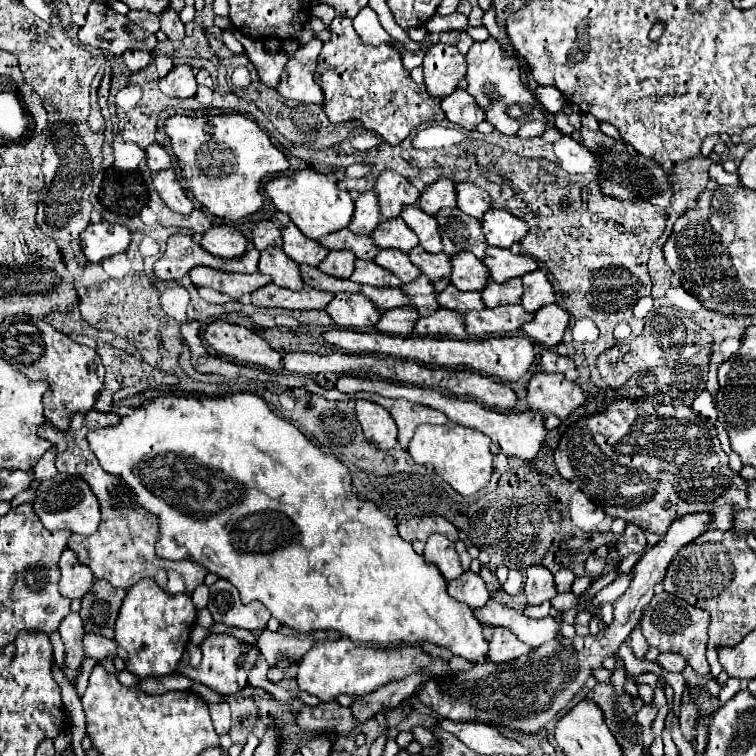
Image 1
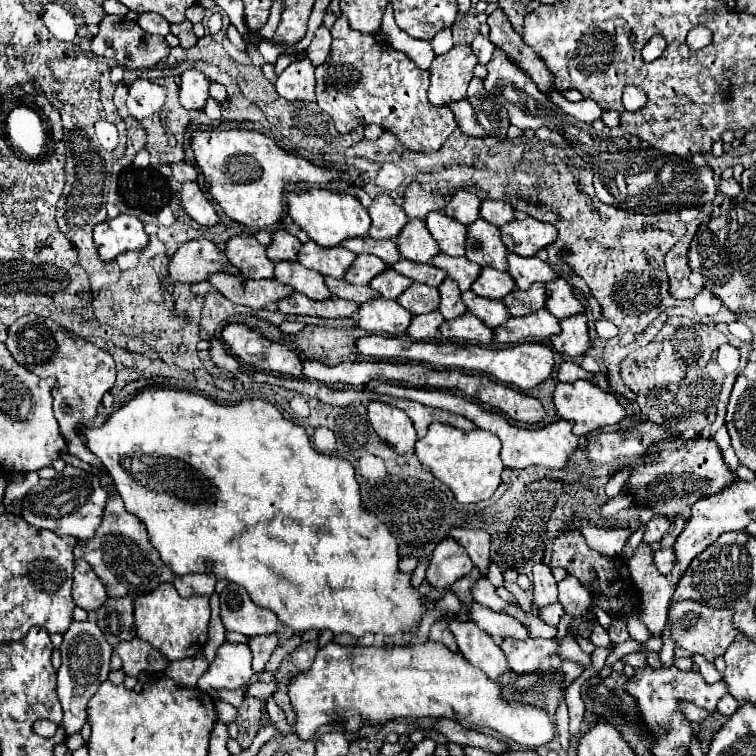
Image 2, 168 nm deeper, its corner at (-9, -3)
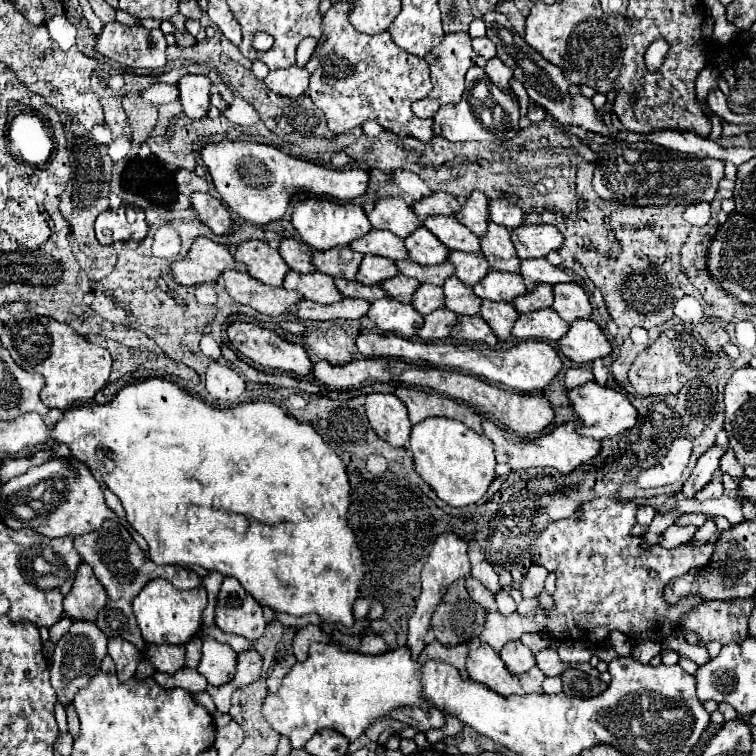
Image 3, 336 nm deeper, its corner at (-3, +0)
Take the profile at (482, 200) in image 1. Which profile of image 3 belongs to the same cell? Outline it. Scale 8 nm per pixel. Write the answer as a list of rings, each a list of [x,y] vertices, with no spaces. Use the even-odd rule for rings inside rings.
[[[490,200],[490,220],[514,230],[524,224],[524,212],[508,200]]]

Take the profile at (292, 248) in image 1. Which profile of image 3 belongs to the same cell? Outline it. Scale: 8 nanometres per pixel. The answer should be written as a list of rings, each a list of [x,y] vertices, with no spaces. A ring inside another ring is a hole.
[[[332,248],[328,252],[314,252],[312,262],[320,272],[328,276],[354,280],[362,262],[362,254],[354,252],[352,248]]]

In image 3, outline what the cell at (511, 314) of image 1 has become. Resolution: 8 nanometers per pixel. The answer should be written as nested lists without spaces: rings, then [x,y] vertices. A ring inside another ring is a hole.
[[[540,310],[532,314],[520,314],[520,318],[514,324],[512,336],[518,340],[552,340],[558,342],[566,332],[570,324],[564,322],[556,310]]]

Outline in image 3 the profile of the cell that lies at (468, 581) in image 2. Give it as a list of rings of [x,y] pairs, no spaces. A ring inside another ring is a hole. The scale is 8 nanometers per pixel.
[[[456,580],[432,616],[432,630],[444,646],[472,644],[480,638],[484,622],[486,610],[468,596],[464,580]]]

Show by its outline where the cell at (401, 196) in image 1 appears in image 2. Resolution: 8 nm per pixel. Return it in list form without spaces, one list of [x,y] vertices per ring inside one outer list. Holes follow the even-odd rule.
[[[412,181],[406,191],[404,191],[404,203],[402,209],[408,217],[416,217],[416,219],[426,219],[426,215],[430,211],[442,211],[442,207],[446,205],[446,199],[438,193],[432,191],[424,191],[416,181]]]

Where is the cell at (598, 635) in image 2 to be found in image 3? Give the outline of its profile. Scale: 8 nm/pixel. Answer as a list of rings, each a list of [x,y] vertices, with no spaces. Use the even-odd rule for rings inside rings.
[[[638,642],[634,646],[634,658],[638,658],[640,662],[650,662],[654,656],[658,656],[662,652],[662,646],[658,642]],[[638,646],[638,650],[636,650]]]

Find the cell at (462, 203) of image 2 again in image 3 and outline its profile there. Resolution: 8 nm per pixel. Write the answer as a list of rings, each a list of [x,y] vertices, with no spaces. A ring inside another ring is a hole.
[[[472,192],[464,208],[456,214],[456,220],[472,230],[476,236],[484,236],[488,230],[488,198],[482,192]]]

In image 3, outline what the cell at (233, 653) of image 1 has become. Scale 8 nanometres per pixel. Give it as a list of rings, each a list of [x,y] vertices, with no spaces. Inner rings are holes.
[[[202,638],[204,650],[198,664],[198,672],[212,686],[222,686],[234,678],[236,672],[236,652],[228,644],[220,644],[212,638]]]

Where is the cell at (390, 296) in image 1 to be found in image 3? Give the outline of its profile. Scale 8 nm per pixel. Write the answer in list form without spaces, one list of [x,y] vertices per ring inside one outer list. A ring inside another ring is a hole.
[[[422,284],[418,290],[416,290],[416,296],[414,296],[414,302],[412,306],[422,314],[430,314],[438,308],[444,308],[444,292],[440,286],[432,286],[432,284]]]

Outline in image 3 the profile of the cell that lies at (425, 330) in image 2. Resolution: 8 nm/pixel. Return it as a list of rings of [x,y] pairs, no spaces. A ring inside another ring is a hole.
[[[448,308],[434,310],[432,314],[426,316],[426,322],[420,328],[418,336],[422,340],[444,340],[444,338],[450,336],[456,320],[458,320],[458,314],[452,312],[452,310],[448,310]]]

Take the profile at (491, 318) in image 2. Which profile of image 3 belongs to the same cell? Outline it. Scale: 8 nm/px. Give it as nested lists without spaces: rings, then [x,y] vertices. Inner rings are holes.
[[[484,300],[480,308],[480,316],[490,324],[490,328],[496,332],[496,336],[502,342],[508,342],[512,338],[512,324],[518,320],[520,314],[508,302]]]

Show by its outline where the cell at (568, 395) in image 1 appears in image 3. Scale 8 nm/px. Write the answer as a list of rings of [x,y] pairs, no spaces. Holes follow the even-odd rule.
[[[588,382],[588,384],[582,384],[574,390],[570,390],[568,396],[570,396],[572,408],[576,410],[578,418],[584,422],[584,428],[580,428],[580,434],[604,440],[604,438],[612,438],[616,434],[622,434],[622,432],[634,428],[634,424],[638,420],[638,412],[630,404],[628,396],[622,392],[616,392],[614,388],[600,386],[596,382]]]

